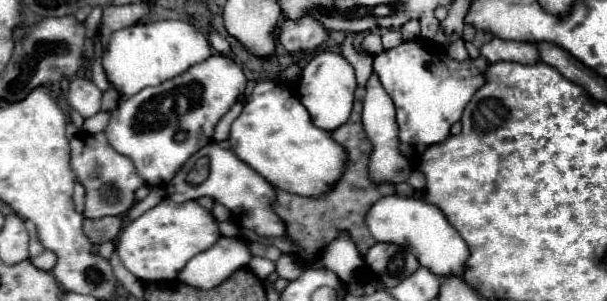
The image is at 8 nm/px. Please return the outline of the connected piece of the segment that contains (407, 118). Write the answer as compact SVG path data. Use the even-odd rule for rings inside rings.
M403 41L401 45L375 55L375 73L397 107L399 151L411 163L417 163L429 145L449 137L449 129L459 121L465 105L485 81L485 69L491 63L485 57L453 61L445 51L427 41Z

